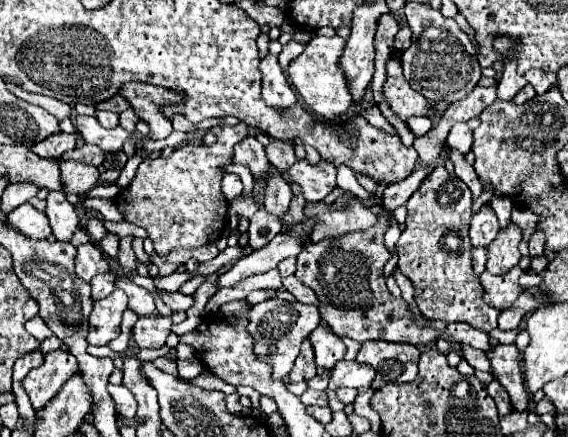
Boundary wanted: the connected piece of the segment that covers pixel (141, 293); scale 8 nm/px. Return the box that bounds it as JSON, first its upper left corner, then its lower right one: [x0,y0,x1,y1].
[115,276,157,316]

